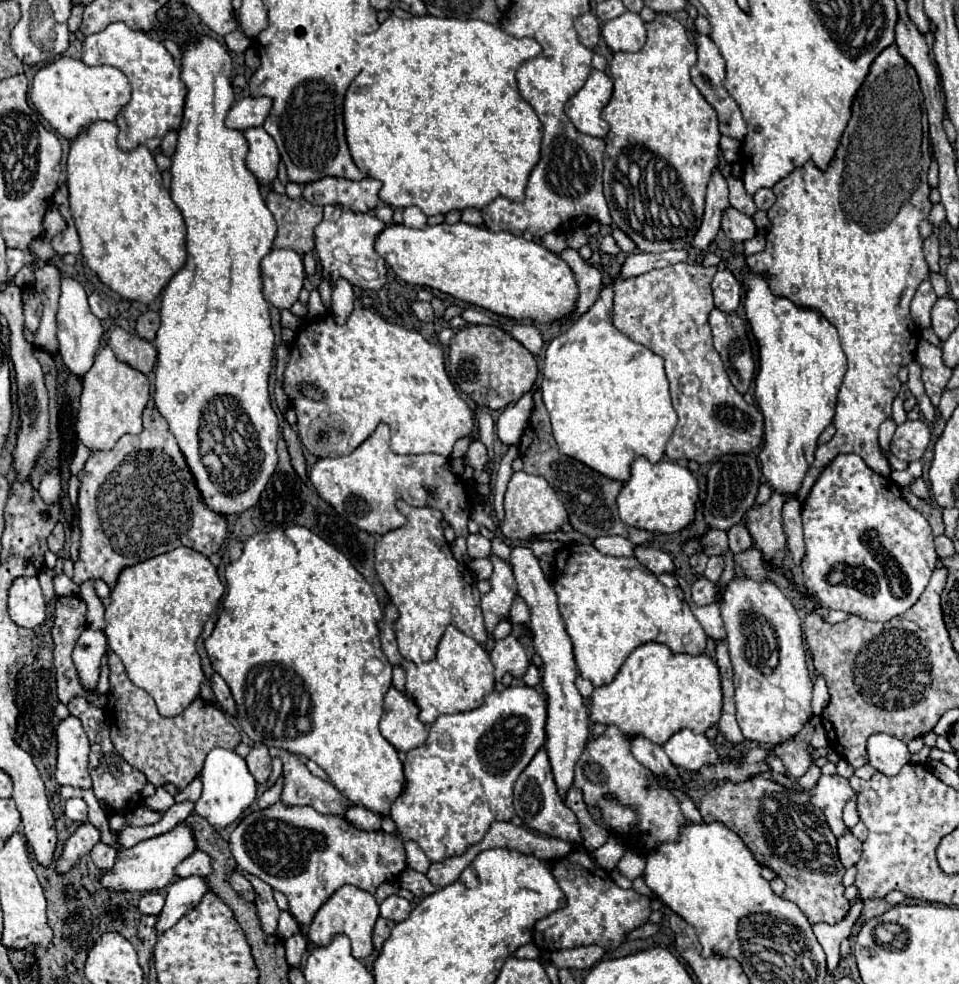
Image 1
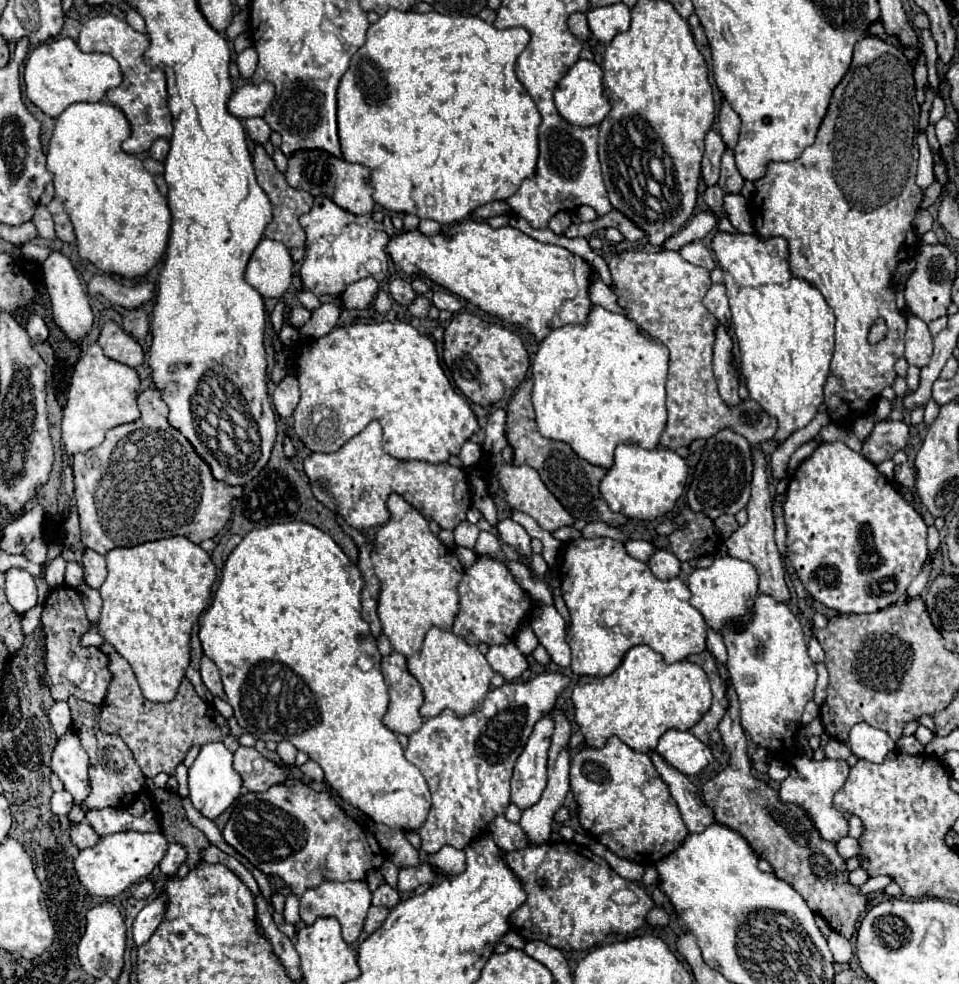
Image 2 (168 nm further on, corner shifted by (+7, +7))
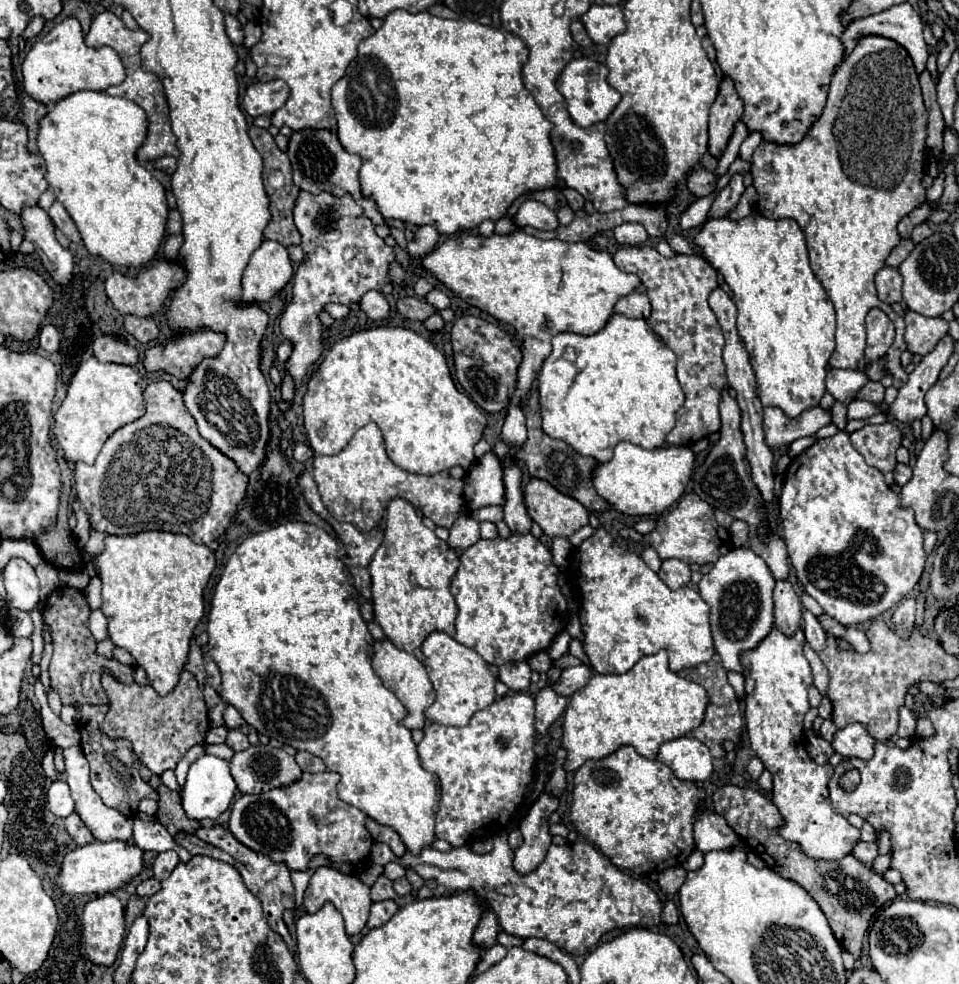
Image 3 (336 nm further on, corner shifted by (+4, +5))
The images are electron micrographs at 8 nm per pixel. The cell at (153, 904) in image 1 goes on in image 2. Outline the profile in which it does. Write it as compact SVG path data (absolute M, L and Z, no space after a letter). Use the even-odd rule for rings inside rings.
M142 880L142 882L134 888L132 896L134 896L134 898L142 898L142 900L146 900L146 898L152 896L152 892L154 892L154 884L152 884L150 880Z

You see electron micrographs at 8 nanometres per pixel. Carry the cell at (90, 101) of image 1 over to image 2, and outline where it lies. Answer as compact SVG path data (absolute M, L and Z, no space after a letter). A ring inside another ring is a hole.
M54 38L36 46L28 56L24 66L24 84L28 100L36 104L44 114L56 118L58 112L78 100L102 100L106 90L122 84L122 70L110 54L82 52L72 38Z

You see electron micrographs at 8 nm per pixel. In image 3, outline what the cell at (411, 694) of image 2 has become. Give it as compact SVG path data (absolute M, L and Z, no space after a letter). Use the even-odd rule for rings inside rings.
M389 640L375 642L373 650L375 650L375 654L373 654L373 670L375 670L375 674L381 678L385 688L389 688L401 700L401 704L407 708L407 716L401 720L401 724L405 728L409 728L409 730L423 728L425 726L425 714L423 712L435 700L435 692L433 692L433 686L429 682L429 676L427 676L423 664L413 654L393 646Z

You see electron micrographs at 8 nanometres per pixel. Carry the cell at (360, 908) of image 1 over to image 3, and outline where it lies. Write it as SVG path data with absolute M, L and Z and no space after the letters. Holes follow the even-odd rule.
M321 866L315 870L315 874L311 876L311 882L305 890L305 898L303 898L303 908L309 914L315 914L325 902L331 902L345 918L345 932L347 936L359 934L369 918L369 908L371 908L371 898L369 898L369 886L365 886L357 876L345 876L339 870L333 870L329 866Z

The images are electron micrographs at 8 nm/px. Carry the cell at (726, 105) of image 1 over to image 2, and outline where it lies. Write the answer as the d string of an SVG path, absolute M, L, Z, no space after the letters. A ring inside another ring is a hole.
M722 100L722 110L718 116L718 130L722 134L722 140L726 146L732 150L738 144L738 132L740 132L740 118L738 114L730 108L726 100Z

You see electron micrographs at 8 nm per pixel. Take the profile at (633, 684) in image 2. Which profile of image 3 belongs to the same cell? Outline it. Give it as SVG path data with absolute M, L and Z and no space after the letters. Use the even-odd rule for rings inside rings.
M663 650L643 656L625 674L593 674L587 686L571 696L565 710L565 770L577 770L589 758L605 758L621 746L633 746L641 756L653 760L663 742L681 738L703 722L707 704L709 694L705 694L705 688L675 674Z

